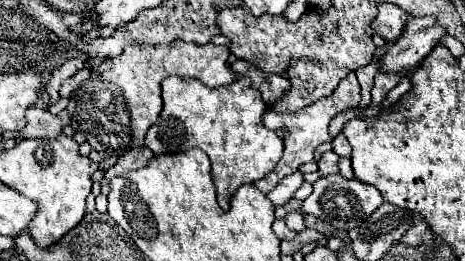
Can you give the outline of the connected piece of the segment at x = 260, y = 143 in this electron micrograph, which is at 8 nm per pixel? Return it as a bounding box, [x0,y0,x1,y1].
[145,75,283,211]

